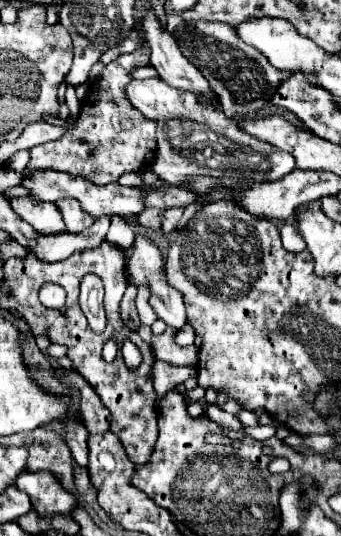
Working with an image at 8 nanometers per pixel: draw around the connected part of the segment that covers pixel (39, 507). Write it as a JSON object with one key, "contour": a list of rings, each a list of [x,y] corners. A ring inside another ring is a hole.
{"contour":[[[48,471],[36,473],[20,473],[16,477],[16,487],[24,489],[30,495],[32,509],[40,515],[56,515],[56,513],[72,513],[76,507],[76,497],[68,493],[60,481]]]}

